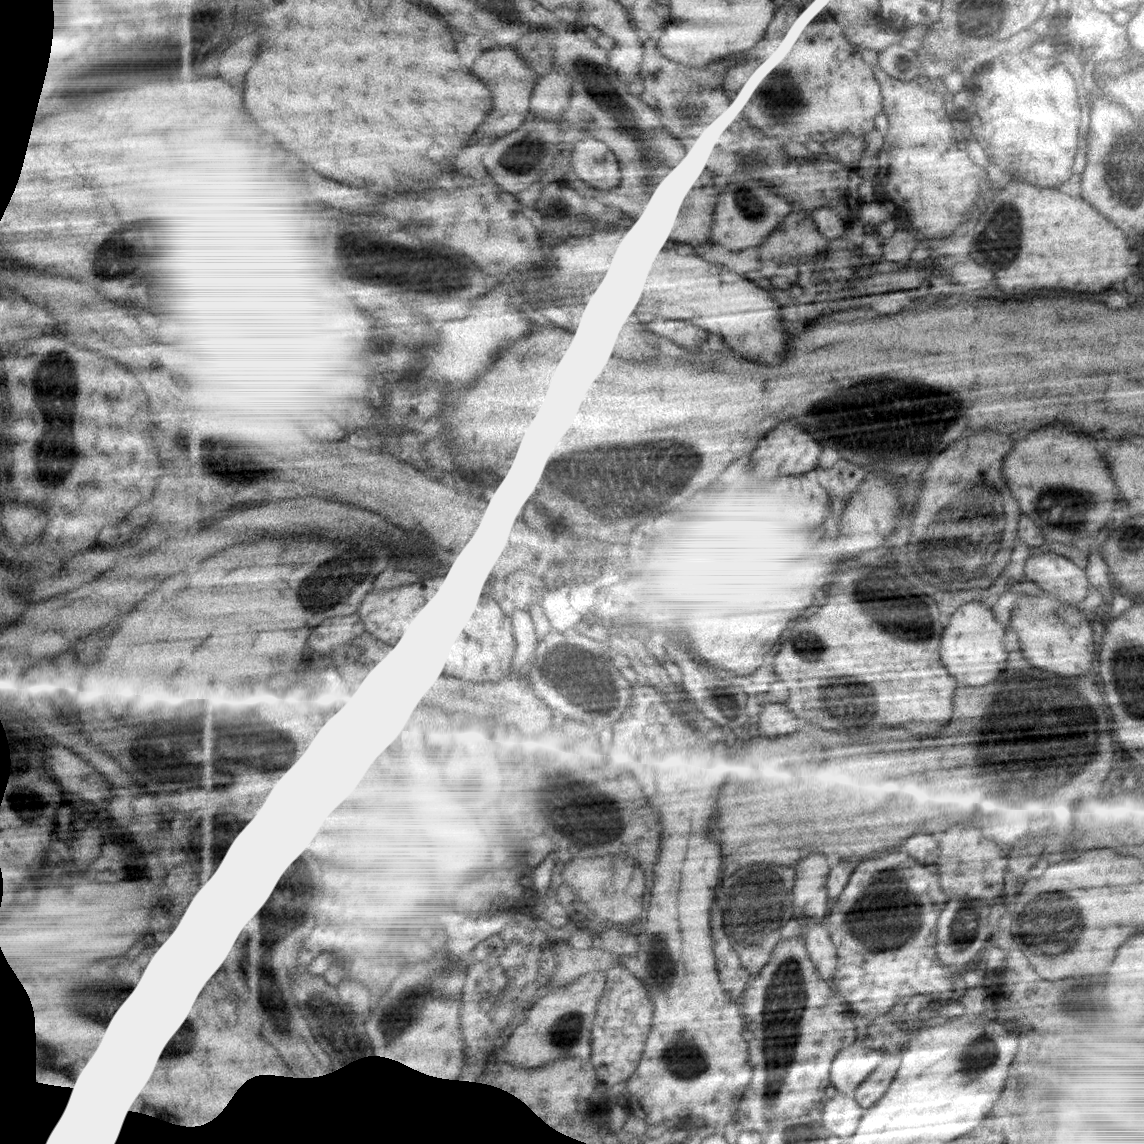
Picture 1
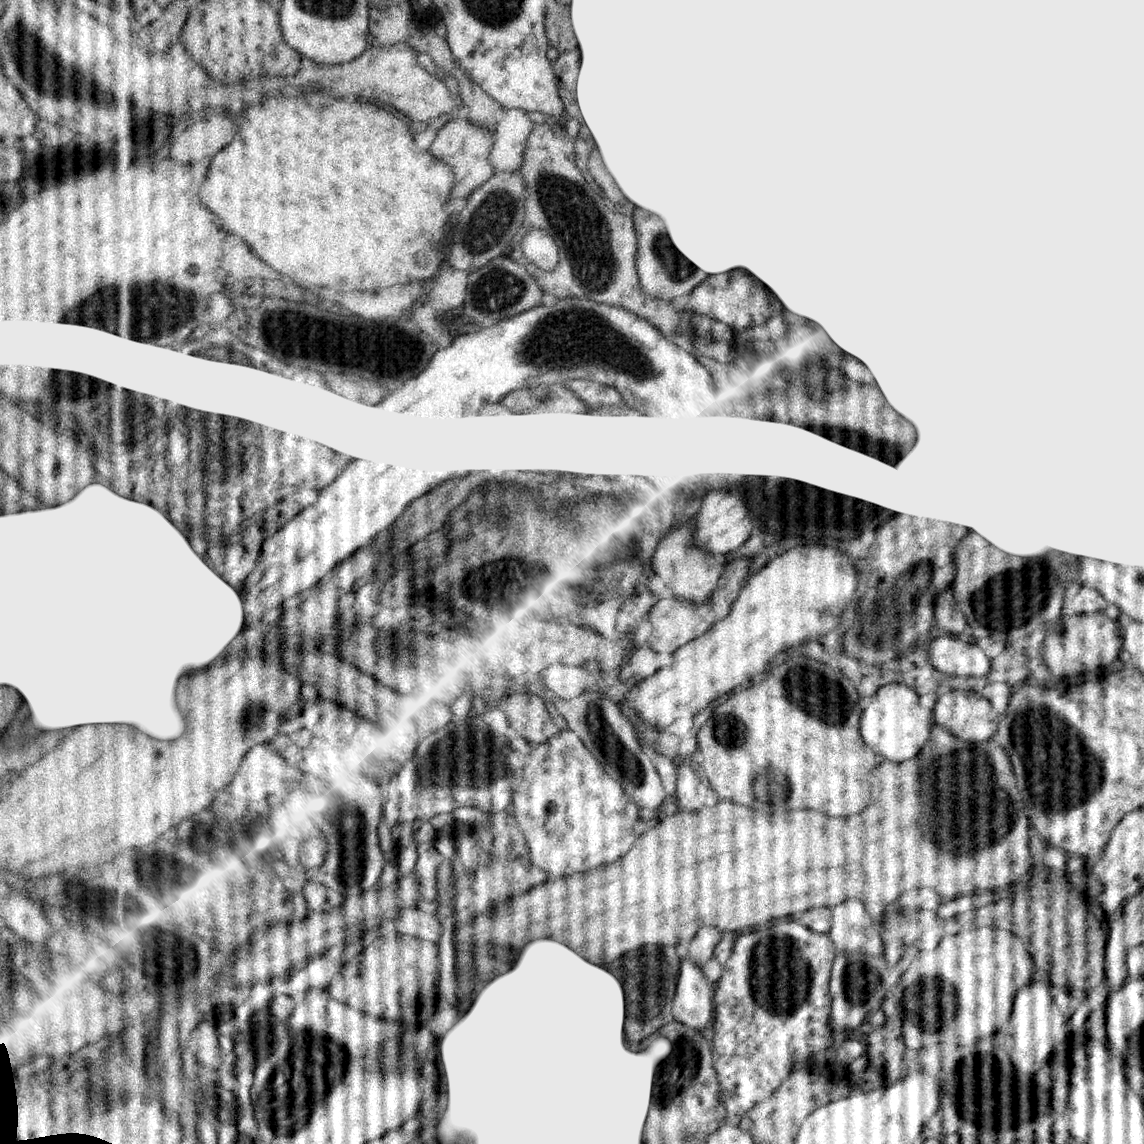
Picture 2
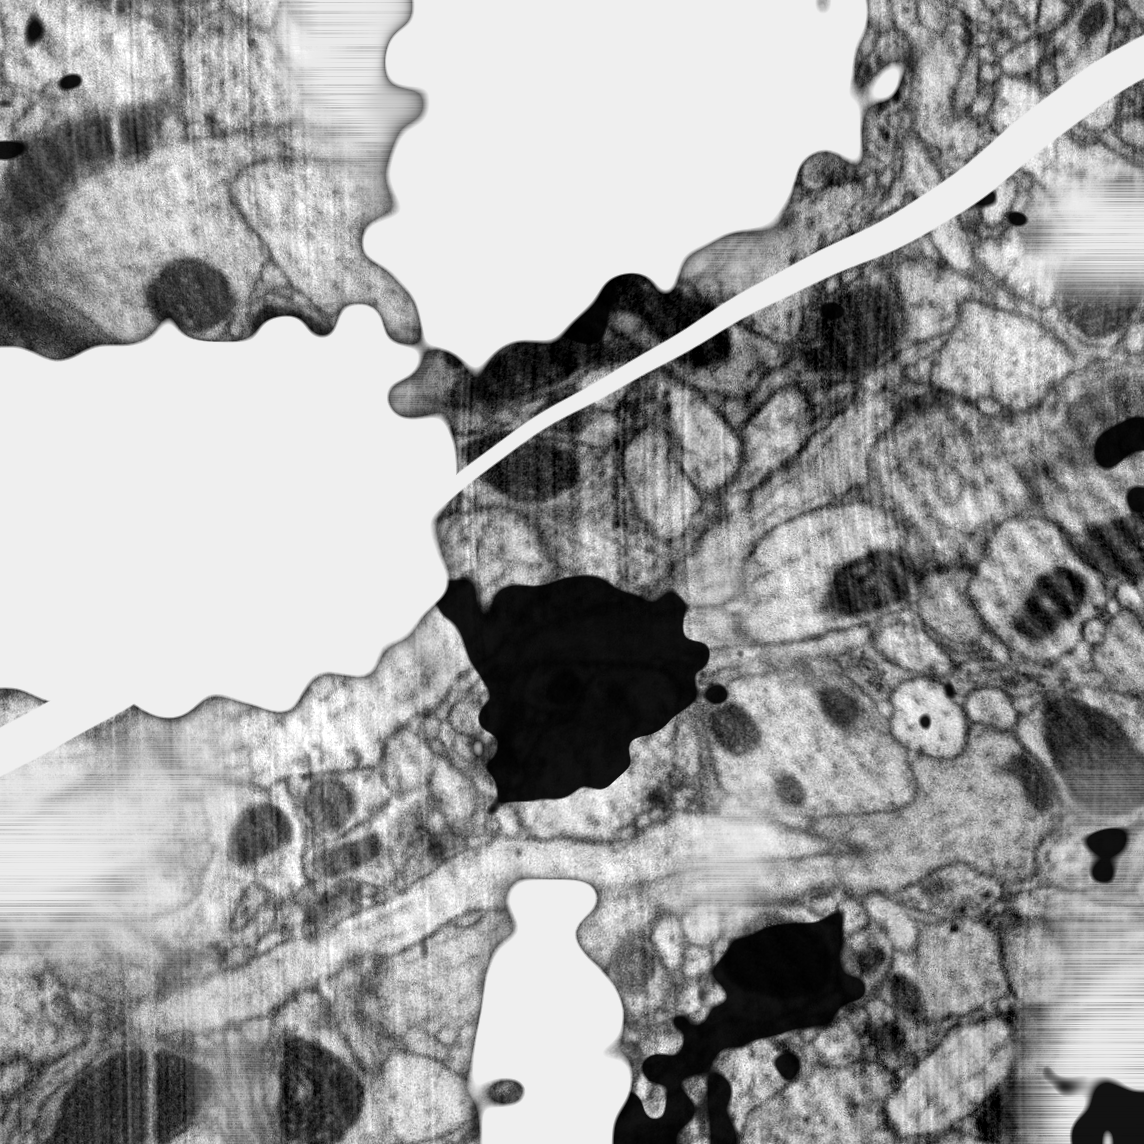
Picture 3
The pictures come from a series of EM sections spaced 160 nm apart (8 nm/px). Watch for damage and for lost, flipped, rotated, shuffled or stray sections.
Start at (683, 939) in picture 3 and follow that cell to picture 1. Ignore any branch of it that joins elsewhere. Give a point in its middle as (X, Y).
(824, 951)

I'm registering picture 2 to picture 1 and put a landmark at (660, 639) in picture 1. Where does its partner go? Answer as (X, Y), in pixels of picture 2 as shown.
(571, 723)

